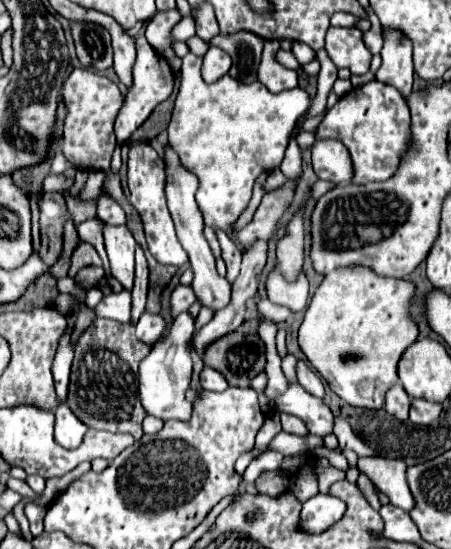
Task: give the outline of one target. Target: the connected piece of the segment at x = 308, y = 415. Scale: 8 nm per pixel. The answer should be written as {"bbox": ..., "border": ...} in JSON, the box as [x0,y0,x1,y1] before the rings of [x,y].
{"bbox":[276,382,334,436],"border":[[[288,382],[288,390],[276,398],[276,408],[280,412],[298,416],[306,424],[310,434],[324,436],[332,432],[334,416],[330,408],[298,382]]]}

